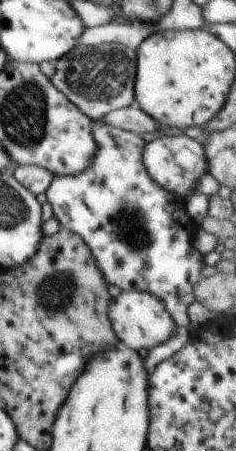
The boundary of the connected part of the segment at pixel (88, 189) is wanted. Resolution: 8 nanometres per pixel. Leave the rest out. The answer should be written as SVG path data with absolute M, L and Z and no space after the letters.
M101 119L92 123L92 132L96 152L89 160L88 168L72 176L55 176L46 191L47 202L51 204L61 227L83 238L108 284L117 285L123 291L149 292L166 305L176 328L173 337L148 351L144 366L150 374L162 361L185 347L191 339L191 332L196 329L188 309L196 301L194 285L200 280L200 271L205 267L204 256L192 244L198 226L187 212L186 199L169 193L151 179L142 160L145 140Z

